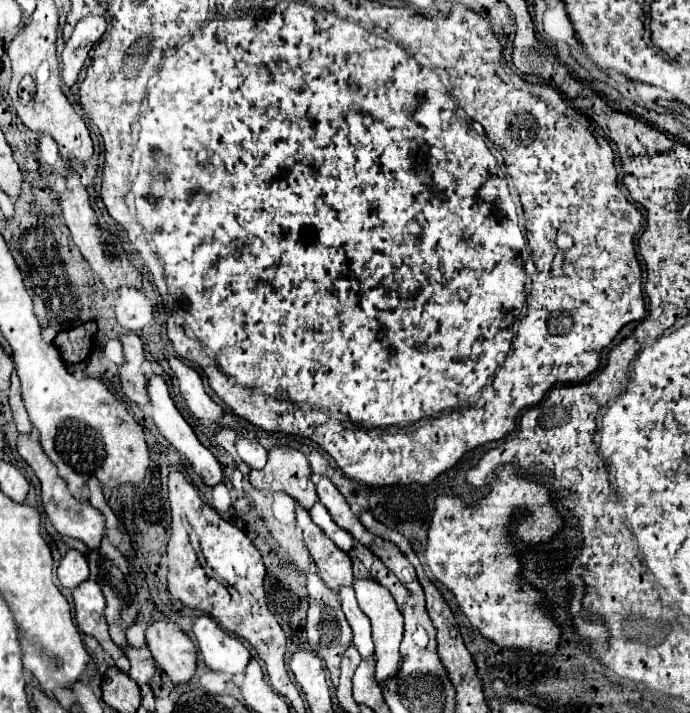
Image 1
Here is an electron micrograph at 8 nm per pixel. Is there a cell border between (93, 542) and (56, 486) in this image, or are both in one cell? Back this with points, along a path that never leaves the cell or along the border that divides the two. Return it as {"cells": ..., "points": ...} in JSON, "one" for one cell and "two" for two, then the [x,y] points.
{"cells":"one","points":[[73,515]]}

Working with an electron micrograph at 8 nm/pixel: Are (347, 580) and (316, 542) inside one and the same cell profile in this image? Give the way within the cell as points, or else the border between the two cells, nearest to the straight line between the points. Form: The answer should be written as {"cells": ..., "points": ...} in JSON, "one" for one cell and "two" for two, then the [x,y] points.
{"cells":"one","points":[[336,569]]}

